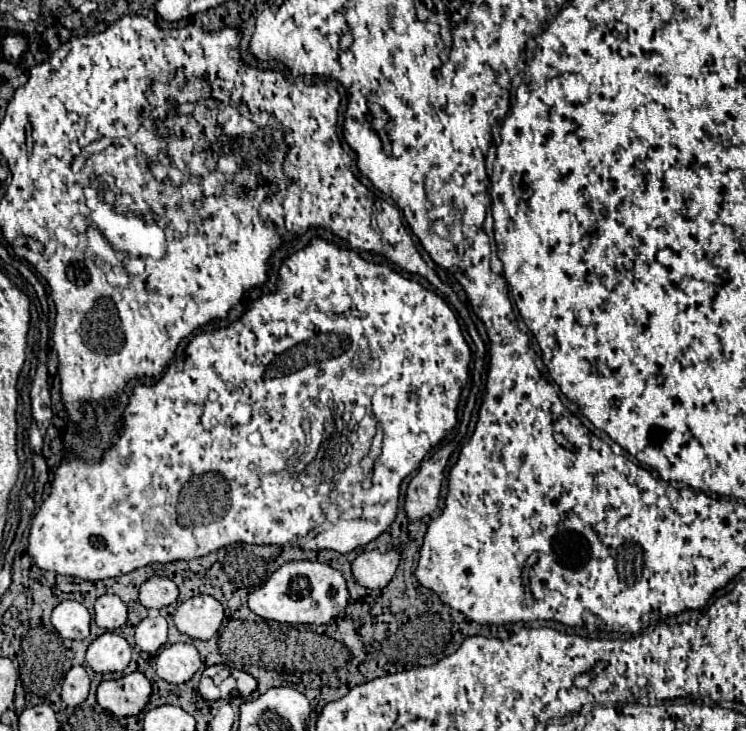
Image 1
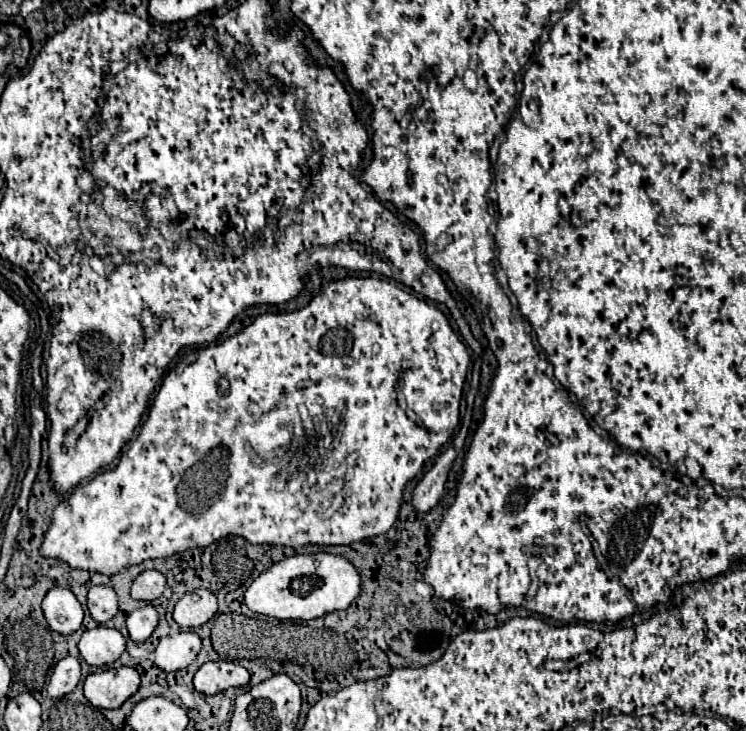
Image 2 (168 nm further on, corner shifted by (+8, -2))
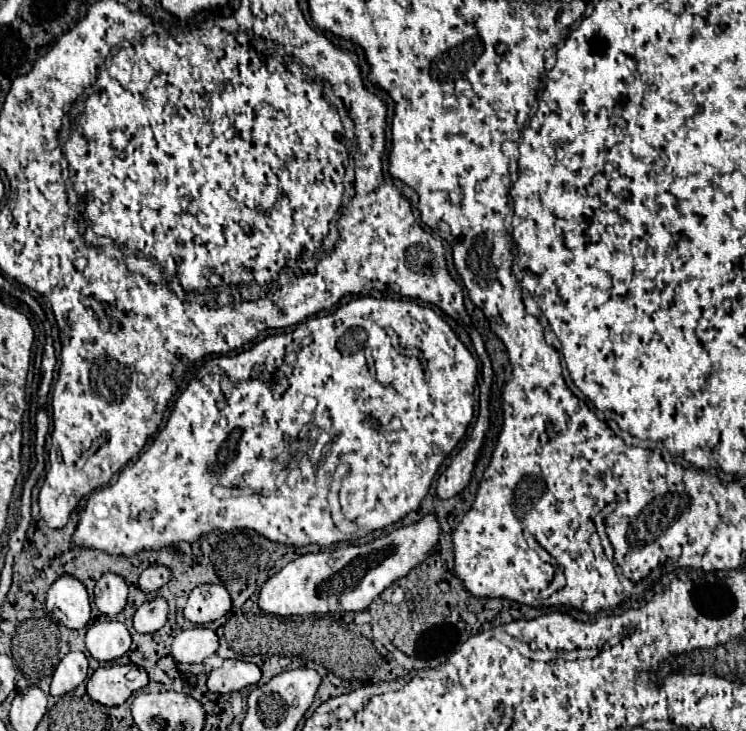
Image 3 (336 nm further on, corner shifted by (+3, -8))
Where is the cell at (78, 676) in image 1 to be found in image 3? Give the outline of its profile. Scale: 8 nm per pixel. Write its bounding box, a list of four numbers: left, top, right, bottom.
[51,651,87,697]

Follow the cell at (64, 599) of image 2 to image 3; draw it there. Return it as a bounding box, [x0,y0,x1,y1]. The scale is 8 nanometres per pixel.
[47,575,91,629]

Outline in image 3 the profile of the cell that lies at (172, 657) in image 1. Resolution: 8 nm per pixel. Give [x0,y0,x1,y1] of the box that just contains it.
[171,629,219,663]

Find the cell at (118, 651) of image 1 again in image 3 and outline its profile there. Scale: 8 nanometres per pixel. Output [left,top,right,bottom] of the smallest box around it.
[85,619,131,663]

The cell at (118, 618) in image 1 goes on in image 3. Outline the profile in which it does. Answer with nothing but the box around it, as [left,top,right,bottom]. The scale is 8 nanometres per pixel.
[95,573,127,617]

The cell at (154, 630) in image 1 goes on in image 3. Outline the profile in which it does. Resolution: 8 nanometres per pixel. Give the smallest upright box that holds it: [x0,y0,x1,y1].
[133,599,167,633]

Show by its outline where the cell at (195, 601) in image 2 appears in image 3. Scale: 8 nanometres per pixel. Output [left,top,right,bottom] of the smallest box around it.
[183,583,231,625]

